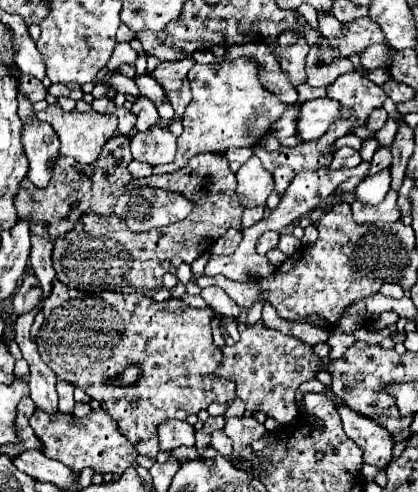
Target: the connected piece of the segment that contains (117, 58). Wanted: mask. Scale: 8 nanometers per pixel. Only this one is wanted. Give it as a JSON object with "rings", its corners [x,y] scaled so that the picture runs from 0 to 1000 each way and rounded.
{"rings":[[[280,87],[275,91],[275,104],[270,104],[266,120],[261,120],[261,128],[246,140],[246,148],[275,144],[280,136],[309,132],[309,128],[323,128],[323,124],[328,124],[328,108],[313,100],[313,91],[309,87]]]}

